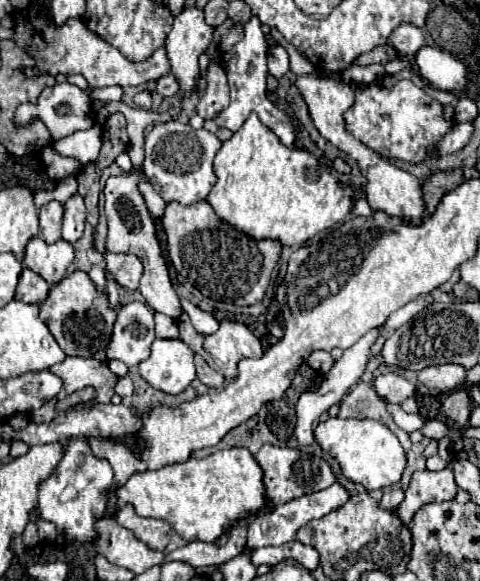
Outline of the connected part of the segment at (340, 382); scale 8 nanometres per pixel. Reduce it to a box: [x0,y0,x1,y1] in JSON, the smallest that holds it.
[294,327,382,445]

